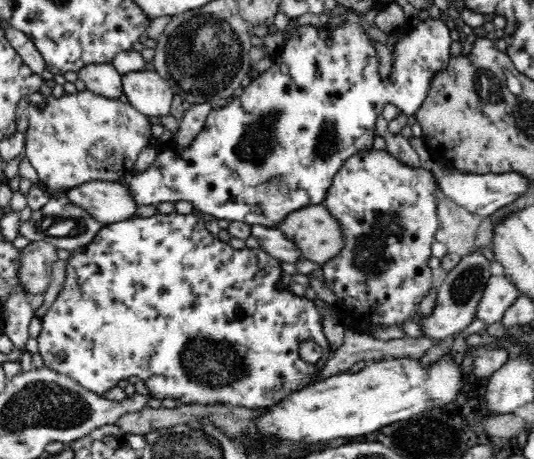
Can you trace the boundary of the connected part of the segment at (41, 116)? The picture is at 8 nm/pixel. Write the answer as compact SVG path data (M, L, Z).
M85 90L77 92L75 94L65 94L59 99L54 96L46 98L45 107L39 109L39 107L29 106L29 121L28 130L26 131L26 142L25 142L25 156L31 162L31 165L36 169L37 175L39 176L42 183L46 183L51 189L55 191L65 191L65 189L71 189L71 187L77 187L81 183L89 181L113 181L118 182L123 178L128 178L133 173L133 167L135 167L135 161L139 157L139 154L145 149L154 138L151 136L152 124L147 120L147 116L143 113L136 111L129 103L121 103L118 99L111 100L107 97L102 97L92 93L91 91Z

